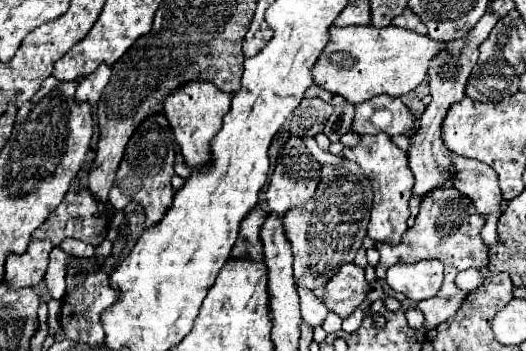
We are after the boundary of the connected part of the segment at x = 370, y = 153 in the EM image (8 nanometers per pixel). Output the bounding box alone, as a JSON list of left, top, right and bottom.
[343,135,411,243]

